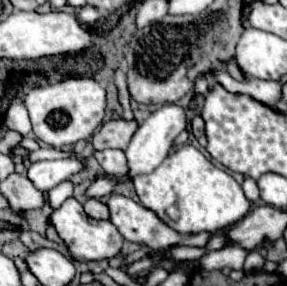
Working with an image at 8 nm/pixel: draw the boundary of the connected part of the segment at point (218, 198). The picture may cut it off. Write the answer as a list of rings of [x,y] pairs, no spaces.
[[[184,145],[168,155],[158,169],[148,175],[134,177],[140,203],[180,233],[220,231],[250,211],[250,201],[230,173],[216,169],[196,147]]]

